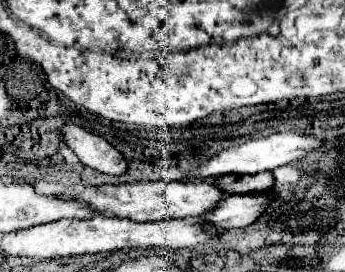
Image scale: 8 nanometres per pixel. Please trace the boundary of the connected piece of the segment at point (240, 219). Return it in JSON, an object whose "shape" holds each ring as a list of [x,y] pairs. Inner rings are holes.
{"shape":[[[228,195],[204,213],[204,219],[220,231],[254,223],[270,203],[266,195]]]}

